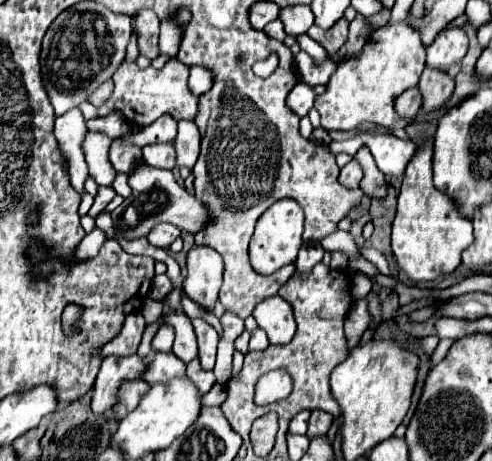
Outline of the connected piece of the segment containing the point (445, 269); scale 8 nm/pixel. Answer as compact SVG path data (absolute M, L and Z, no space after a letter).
M421 145L417 155L409 161L391 233L391 249L397 257L397 265L413 281L431 281L443 273L453 273L461 265L461 253L475 241L471 221L461 217L455 203L435 189L431 179L431 155L431 145Z

